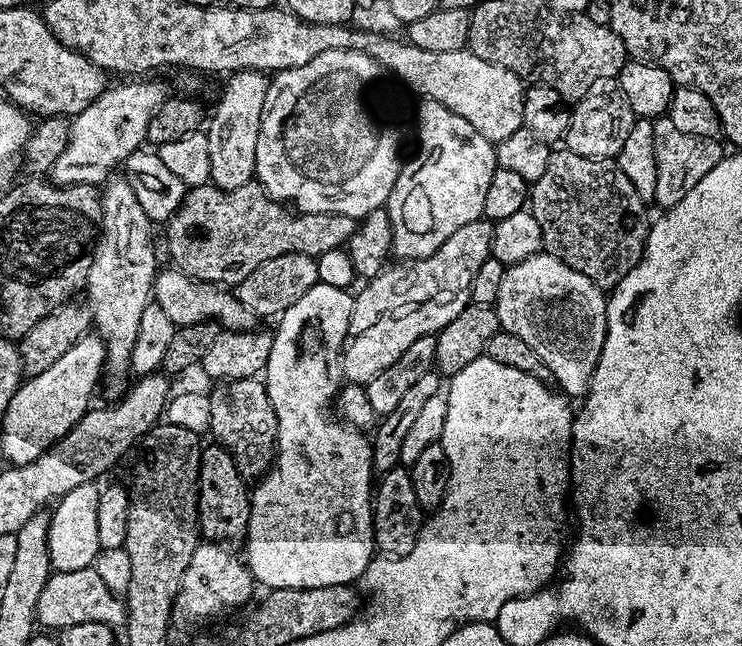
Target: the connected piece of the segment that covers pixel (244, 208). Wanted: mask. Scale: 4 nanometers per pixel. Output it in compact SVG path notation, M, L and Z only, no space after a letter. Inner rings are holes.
M209 182L185 191L178 210L166 222L166 231L171 263L184 275L217 286L235 286L270 258L295 252L318 257L326 250L344 248L357 223L355 216L295 212L280 201L271 200L259 182L229 192Z

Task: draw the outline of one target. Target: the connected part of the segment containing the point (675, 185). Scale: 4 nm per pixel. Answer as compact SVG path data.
M666 114L655 117L652 125L654 126L654 158L658 162L654 204L655 207L658 206L657 209L667 210L682 202L682 198L686 198L686 194L690 194L690 190L694 190L694 186L698 186L698 182L702 182L702 178L706 178L710 170L714 170L714 166L718 166L718 162L726 155L726 148L715 136L702 138L698 134L685 134L684 131L677 130L674 122L670 122Z

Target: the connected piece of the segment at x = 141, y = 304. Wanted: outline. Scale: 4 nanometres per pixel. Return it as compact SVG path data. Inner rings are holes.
M109 179L102 188L102 218L86 285L86 300L92 305L94 328L108 355L106 372L112 376L129 371L134 342L138 338L138 322L142 322L142 310L146 310L150 302L152 283L158 271L154 246L150 246L153 221L148 219L146 210L138 206L138 198L134 198L134 190L127 179L116 179Z

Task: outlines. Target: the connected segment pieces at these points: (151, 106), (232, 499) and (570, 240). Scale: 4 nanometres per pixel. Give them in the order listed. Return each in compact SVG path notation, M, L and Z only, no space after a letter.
M132 78L124 82L128 84L120 84L117 88L105 87L99 98L86 106L86 110L71 117L72 129L68 132L68 141L65 144L63 141L57 151L50 173L52 183L61 186L103 185L130 154L141 151L148 138L150 118L170 95L162 81L148 79L152 78Z
M212 442L200 449L200 481L198 482L198 514L203 539L208 542L243 541L248 535L250 488L239 473L234 458L226 448Z
M567 150L553 151L546 174L530 188L530 211L542 230L543 251L605 290L615 288L644 257L650 227L644 208L646 202L615 159L595 160Z

